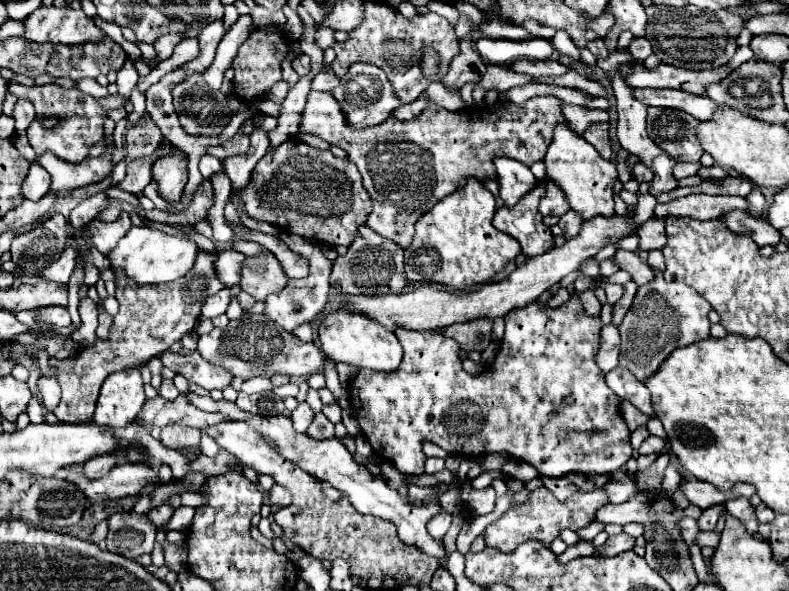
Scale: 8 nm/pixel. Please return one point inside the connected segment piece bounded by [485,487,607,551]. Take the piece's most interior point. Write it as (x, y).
(542, 517)

